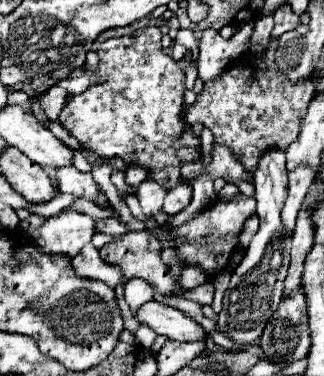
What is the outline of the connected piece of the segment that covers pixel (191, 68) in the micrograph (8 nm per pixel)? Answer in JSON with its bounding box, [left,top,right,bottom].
[180,59,198,89]

